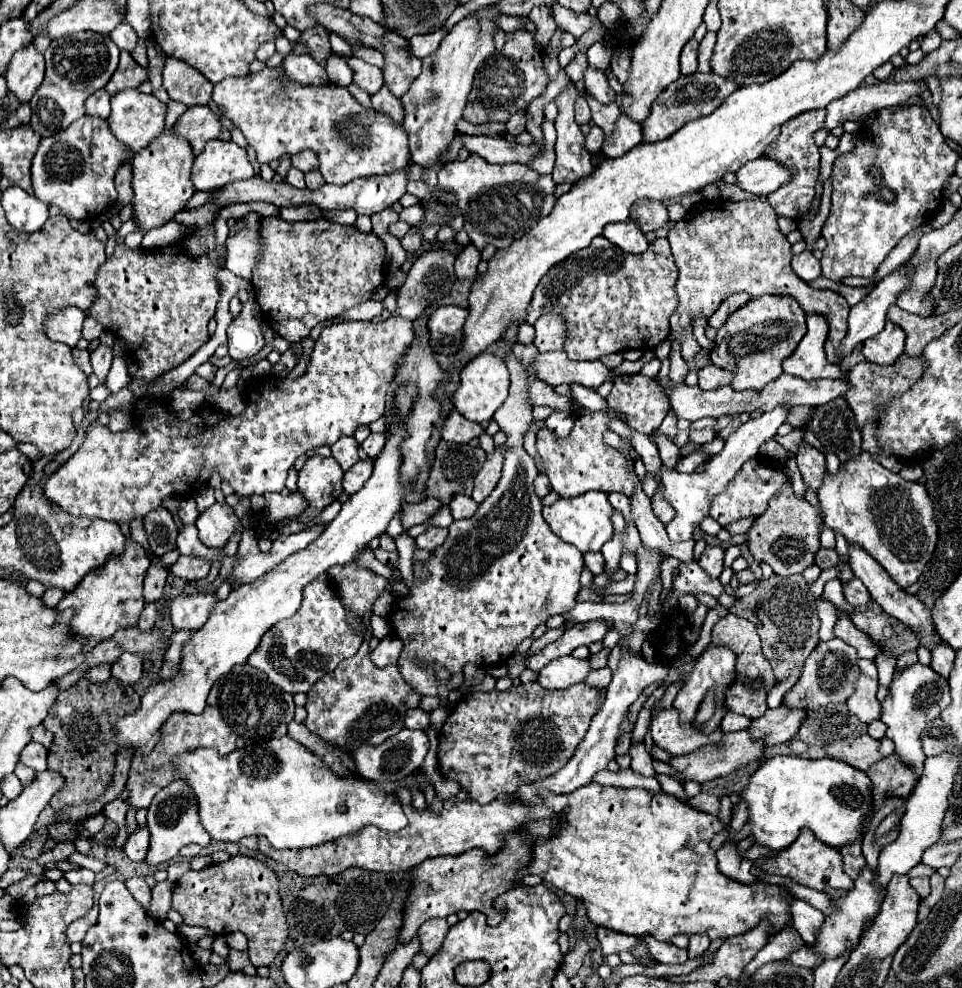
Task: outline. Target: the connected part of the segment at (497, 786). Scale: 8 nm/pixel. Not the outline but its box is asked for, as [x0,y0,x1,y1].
[439,682,601,804]

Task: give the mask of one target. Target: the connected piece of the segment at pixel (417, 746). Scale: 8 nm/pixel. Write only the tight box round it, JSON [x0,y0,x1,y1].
[351,728,429,782]

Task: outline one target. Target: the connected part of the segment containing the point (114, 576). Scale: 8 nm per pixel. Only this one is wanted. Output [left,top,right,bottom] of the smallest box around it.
[57,536,151,650]

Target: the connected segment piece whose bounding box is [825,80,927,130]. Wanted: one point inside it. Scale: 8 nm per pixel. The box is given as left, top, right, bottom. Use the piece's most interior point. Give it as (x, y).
(857, 106)

